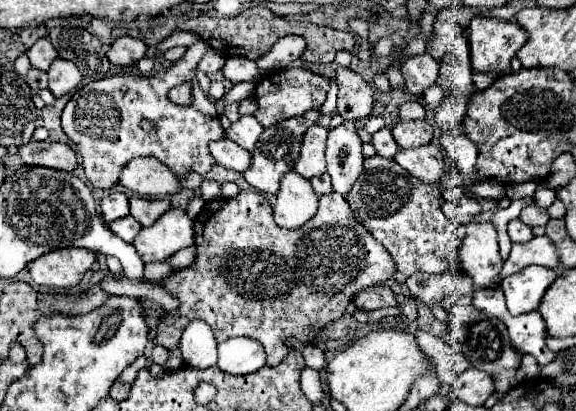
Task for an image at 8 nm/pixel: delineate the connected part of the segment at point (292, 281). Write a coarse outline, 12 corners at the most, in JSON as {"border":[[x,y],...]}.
{"border":[[259,191],[205,203],[195,263],[159,285],[279,365],[393,259],[339,193],[301,229]]}

